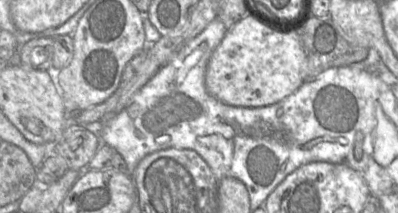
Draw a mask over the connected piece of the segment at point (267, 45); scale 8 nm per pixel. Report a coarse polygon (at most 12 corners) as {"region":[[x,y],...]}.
{"region":[[245,16],[209,60],[219,101],[273,105],[306,81],[300,32]]}

